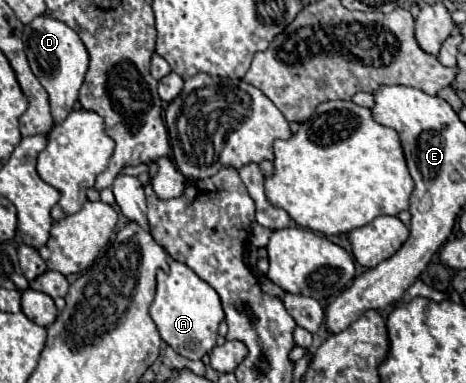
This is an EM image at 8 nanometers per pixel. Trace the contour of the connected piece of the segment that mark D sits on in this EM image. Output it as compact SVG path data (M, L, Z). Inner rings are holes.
M38 16L28 26L24 26L22 40L24 40L24 52L28 56L30 68L48 92L50 112L52 112L52 120L56 126L72 112L72 106L78 100L78 90L80 90L80 86L84 82L84 74L88 70L86 46L72 28L68 28L60 20L46 18L46 16Z

